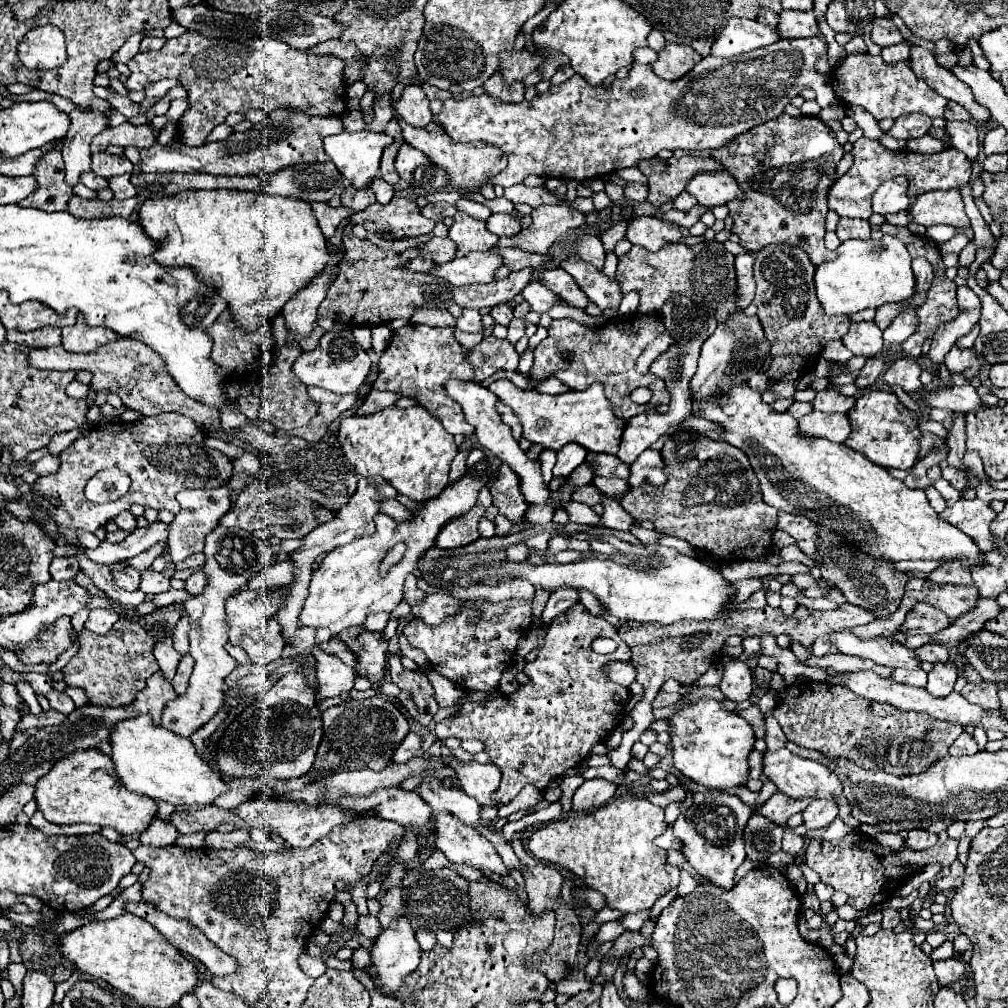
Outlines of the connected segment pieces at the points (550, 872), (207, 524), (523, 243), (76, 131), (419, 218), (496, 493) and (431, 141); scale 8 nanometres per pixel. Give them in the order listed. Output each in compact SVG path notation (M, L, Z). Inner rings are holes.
M516 832L512 836L512 848L520 862L528 868L530 876L526 876L526 894L528 894L528 908L540 916L544 910L552 908L552 902L556 898L562 900L560 896L560 886L562 886L562 874L554 866L546 866L538 862L534 856L530 856L520 840L520 834Z
M222 484L212 490L182 490L176 500L180 502L180 512L176 514L174 522L168 526L168 554L174 564L184 560L186 556L194 552L204 550L204 538L208 532L212 532L218 524L218 520L230 510L232 488L228 484Z
M562 204L552 206L540 206L532 210L532 226L522 228L516 236L502 236L498 240L498 248L522 248L528 252L548 252L548 248L554 244L558 236L562 236L568 230L574 230L586 222L586 214L578 208Z
M30 90L28 94L22 96L24 100L48 100L58 110L64 110L70 118L70 134L66 134L64 146L62 146L62 158L66 164L66 182L68 186L78 184L78 178L84 170L90 170L90 140L100 134L108 126L108 116L114 112L114 108L108 108L104 112L94 112L94 110L80 110L74 102L68 98L40 92L40 90Z
M392 198L388 204L374 202L366 210L352 214L352 224L360 224L370 232L390 230L396 238L414 238L430 234L436 226L420 214L420 206L410 198Z
M500 466L498 476L494 482L490 482L490 492L494 498L494 506L500 510L500 514L504 514L506 518L510 518L510 522L520 522L520 518L524 516L528 502L524 498L524 494L520 494L520 486L518 486L518 478L516 474L512 474L512 470L508 466Z
M396 114L396 120L398 124L402 126L402 134L404 134L404 140L414 146L416 150L428 154L428 158L432 158L432 162L436 162L438 166L444 166L448 170L448 174L452 174L452 188L480 188L482 184L488 184L490 178L494 178L498 172L502 172L508 164L508 158L506 154L494 146L494 144L488 144L488 142L468 142L468 144L454 144L442 130L442 126L432 120L428 126L424 128L416 128L416 126L410 126L406 124L398 114Z

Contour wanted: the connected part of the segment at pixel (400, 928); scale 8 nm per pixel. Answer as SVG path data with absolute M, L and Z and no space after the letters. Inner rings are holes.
M398 916L378 938L376 938L376 946L370 952L372 956L372 964L366 968L366 972L378 972L378 978L372 978L376 984L376 990L382 994L390 994L396 992L402 984L404 978L416 970L416 966L420 964L420 946L414 938L414 928L410 924L410 920L406 916Z

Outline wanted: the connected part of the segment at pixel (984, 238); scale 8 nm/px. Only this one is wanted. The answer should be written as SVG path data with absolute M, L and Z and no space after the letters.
M964 198L964 204L966 204L966 214L968 214L968 218L970 218L970 222L972 222L972 230L974 230L974 244L976 244L978 248L994 244L994 236L992 236L992 232L990 232L990 226L988 226L988 224L984 222L984 218L980 216L980 212L978 212L978 208L976 208L976 204L974 204L974 200Z

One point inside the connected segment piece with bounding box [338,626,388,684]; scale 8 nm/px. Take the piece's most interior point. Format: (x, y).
(371, 659)

